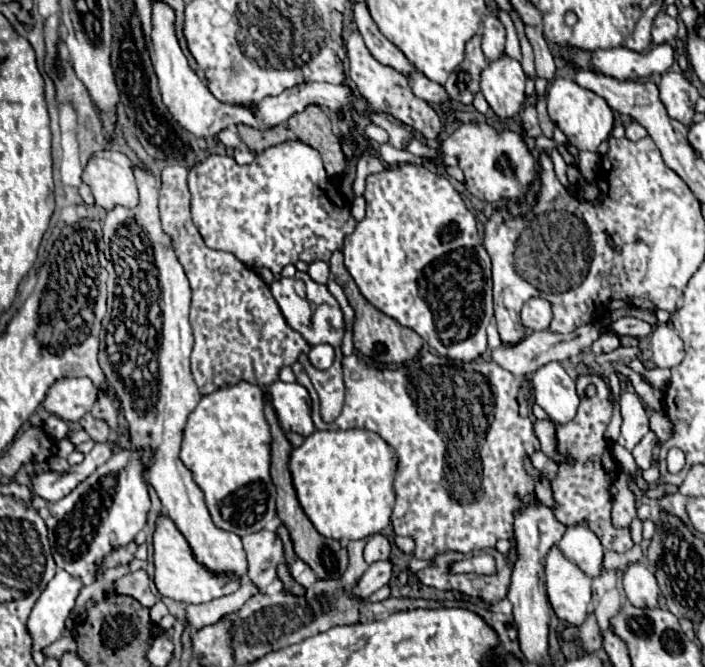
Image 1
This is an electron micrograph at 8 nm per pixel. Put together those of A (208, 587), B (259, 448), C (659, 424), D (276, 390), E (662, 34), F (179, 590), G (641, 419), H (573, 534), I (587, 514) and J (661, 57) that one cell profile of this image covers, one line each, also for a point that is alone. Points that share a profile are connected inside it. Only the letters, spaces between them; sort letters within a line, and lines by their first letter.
A F
B
C
D
E
G
H
I
J

